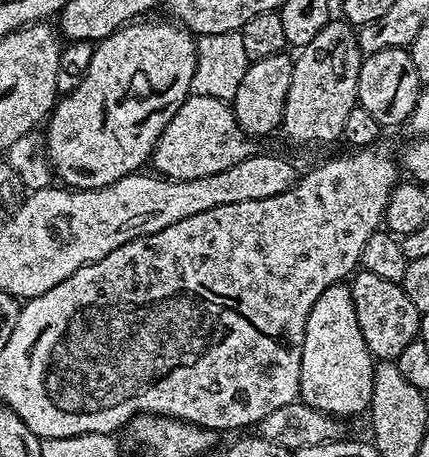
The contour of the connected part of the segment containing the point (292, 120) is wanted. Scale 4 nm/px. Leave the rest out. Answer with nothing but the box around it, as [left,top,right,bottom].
[281,20,364,142]

